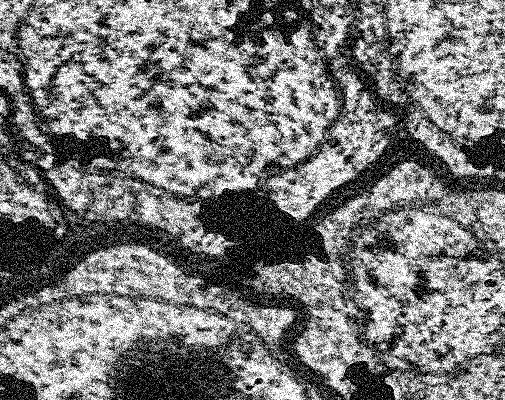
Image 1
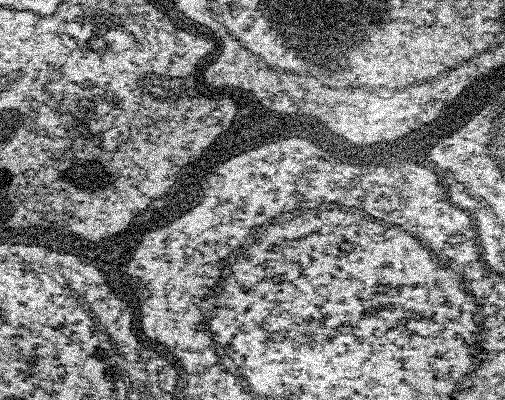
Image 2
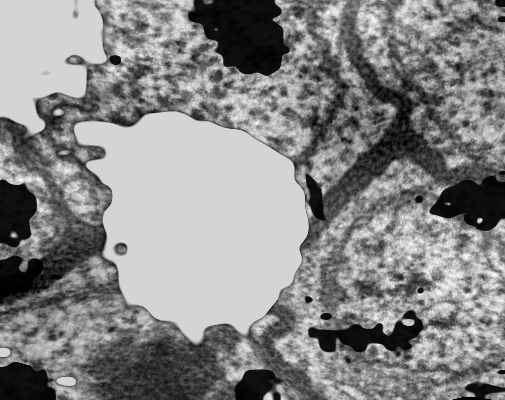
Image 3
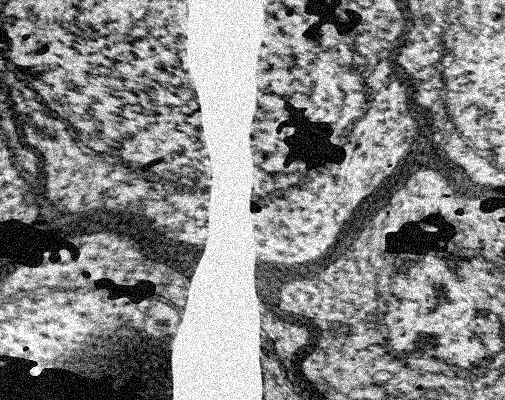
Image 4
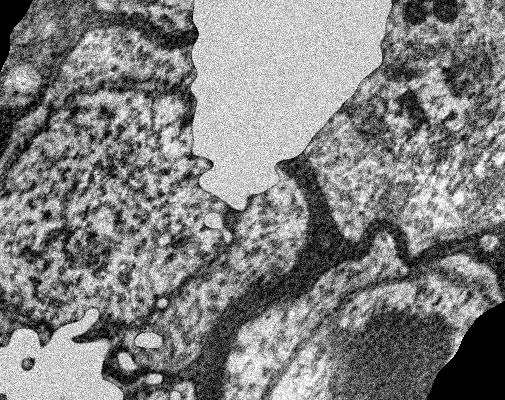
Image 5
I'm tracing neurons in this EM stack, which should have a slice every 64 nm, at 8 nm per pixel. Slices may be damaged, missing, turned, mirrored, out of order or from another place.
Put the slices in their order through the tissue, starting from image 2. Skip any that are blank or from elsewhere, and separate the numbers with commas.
2, 5, 4, 1, 3

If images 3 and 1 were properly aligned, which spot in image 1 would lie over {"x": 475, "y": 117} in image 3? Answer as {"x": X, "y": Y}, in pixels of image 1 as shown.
{"x": 471, "y": 119}

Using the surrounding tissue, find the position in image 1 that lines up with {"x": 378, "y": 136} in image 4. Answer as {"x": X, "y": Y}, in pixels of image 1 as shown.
{"x": 355, "y": 135}

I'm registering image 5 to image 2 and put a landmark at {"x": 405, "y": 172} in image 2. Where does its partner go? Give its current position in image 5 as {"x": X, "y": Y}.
{"x": 190, "y": 350}

